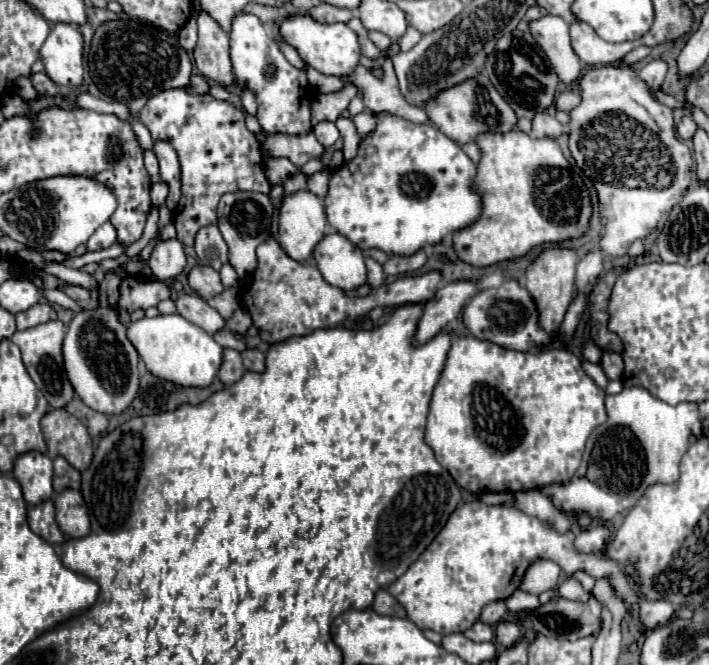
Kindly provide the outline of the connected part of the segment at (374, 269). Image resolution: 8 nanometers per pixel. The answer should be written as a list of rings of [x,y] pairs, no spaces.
[[[366,258],[366,270],[368,270],[368,286],[370,288],[380,288],[384,284],[384,272],[382,272],[382,266],[372,260],[372,258]]]

